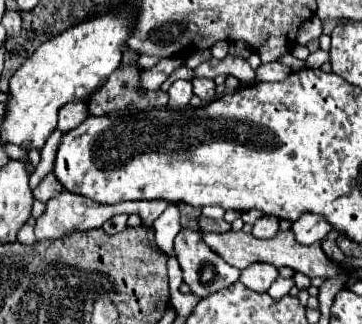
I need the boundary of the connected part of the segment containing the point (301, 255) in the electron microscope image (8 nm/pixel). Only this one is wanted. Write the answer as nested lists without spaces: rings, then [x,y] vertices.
[[[228,231],[228,233],[204,233],[204,241],[210,245],[212,251],[216,251],[226,263],[230,263],[232,267],[244,269],[250,263],[262,261],[262,263],[270,263],[274,267],[292,267],[294,271],[300,271],[304,275],[312,277],[336,277],[344,273],[344,265],[342,263],[334,263],[332,259],[328,259],[328,255],[322,251],[320,243],[312,243],[312,245],[302,245],[294,239],[292,231],[280,231],[276,237],[272,239],[256,239],[252,233],[244,233],[244,231]]]

